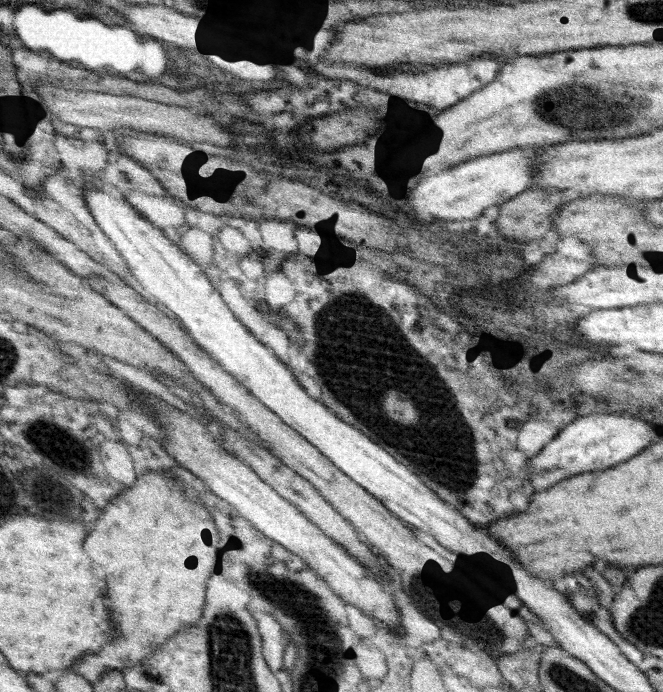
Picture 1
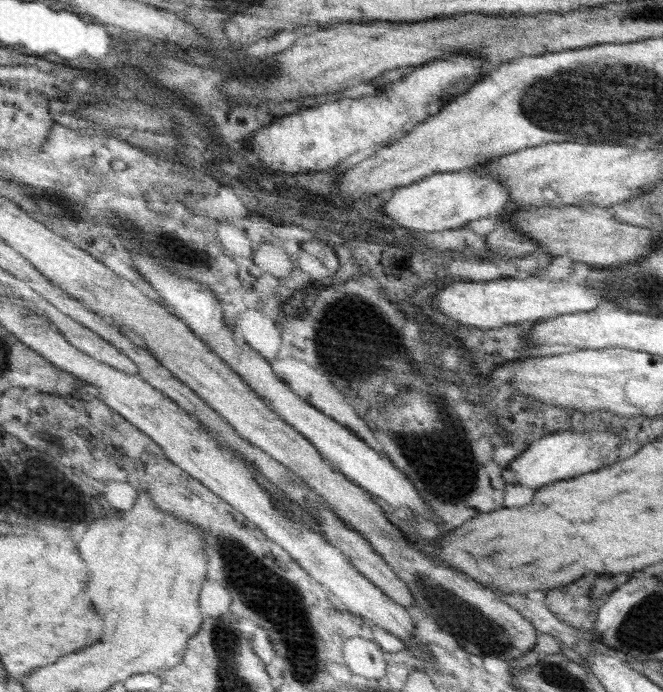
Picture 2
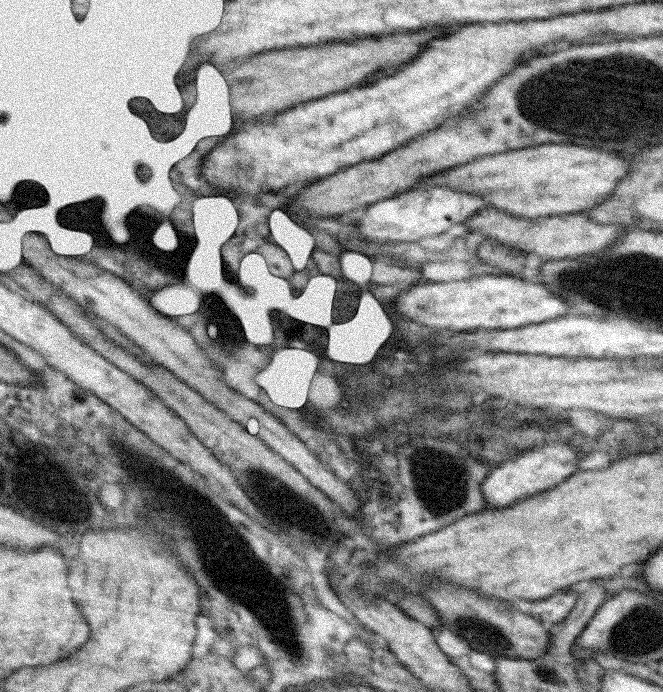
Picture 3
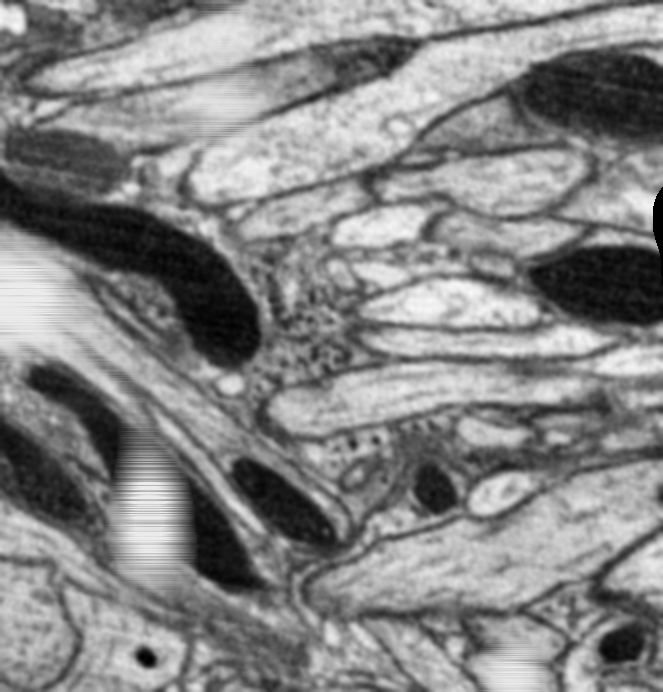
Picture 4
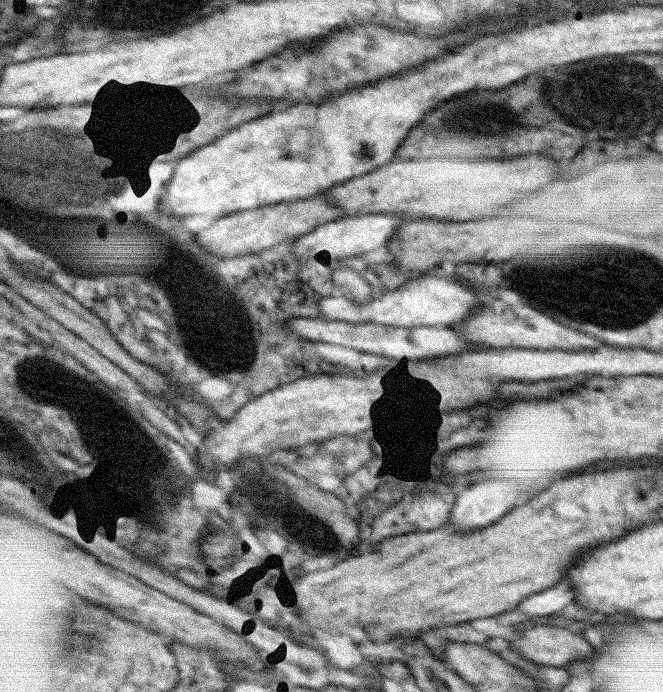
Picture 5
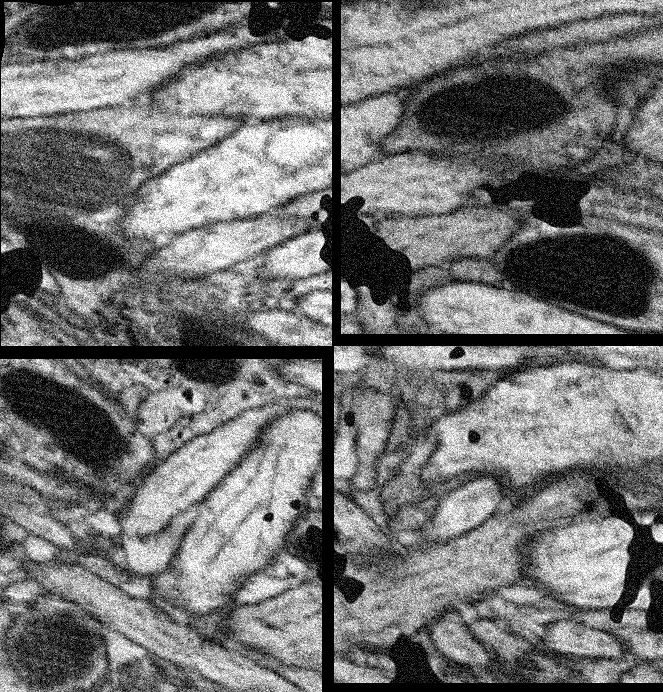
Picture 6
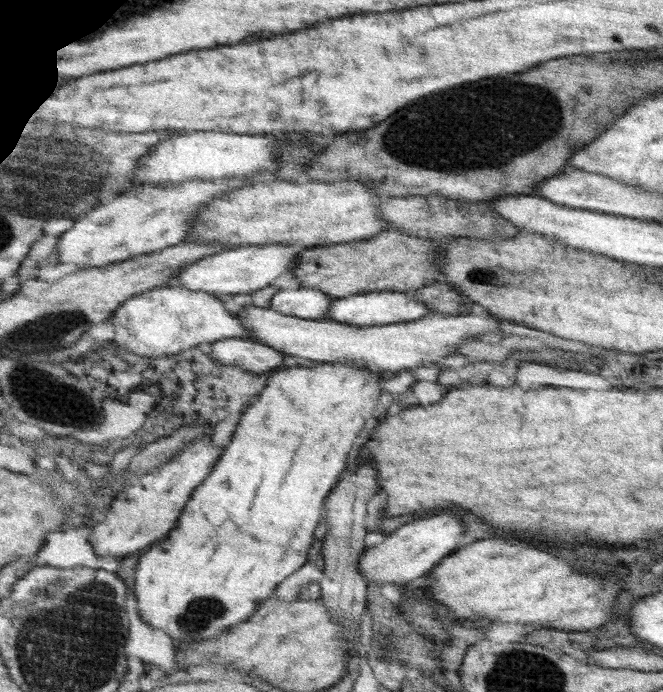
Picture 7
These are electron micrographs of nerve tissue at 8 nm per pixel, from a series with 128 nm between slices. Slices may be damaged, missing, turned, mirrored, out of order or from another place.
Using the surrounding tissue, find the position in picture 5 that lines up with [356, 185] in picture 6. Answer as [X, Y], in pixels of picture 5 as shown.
[347, 197]

